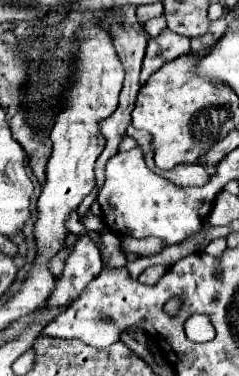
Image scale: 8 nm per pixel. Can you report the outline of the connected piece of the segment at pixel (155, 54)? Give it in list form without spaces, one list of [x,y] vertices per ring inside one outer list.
[[[168,28],[160,32],[160,36],[148,40],[146,48],[146,58],[140,74],[140,88],[146,86],[146,80],[168,60],[174,60],[182,54],[190,52],[190,40],[178,34],[172,34]]]

